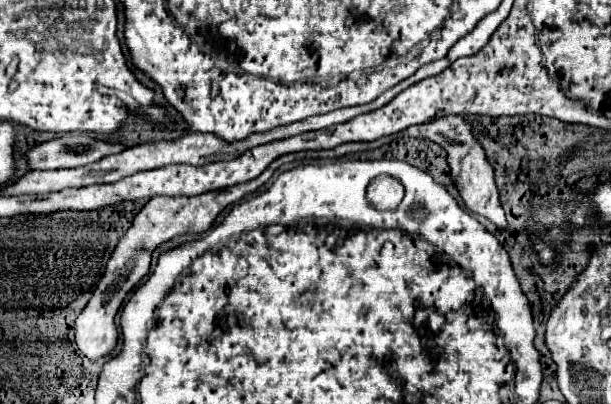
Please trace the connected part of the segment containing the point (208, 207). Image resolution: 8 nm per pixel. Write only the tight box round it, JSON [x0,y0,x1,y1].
[75,190,233,360]

